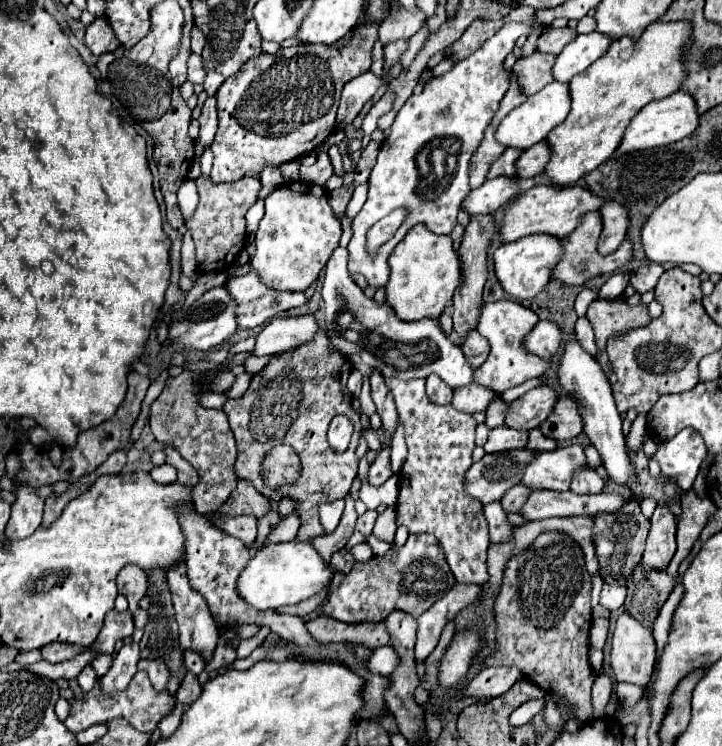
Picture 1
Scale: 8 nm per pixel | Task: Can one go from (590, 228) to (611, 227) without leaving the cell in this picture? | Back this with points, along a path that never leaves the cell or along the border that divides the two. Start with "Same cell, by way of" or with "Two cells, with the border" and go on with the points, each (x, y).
Two cells, with the border (599, 211), (602, 220), (602, 230), (600, 233), (600, 238), (598, 239), (597, 250), (598, 253), (600, 253), (600, 255), (603, 255)

